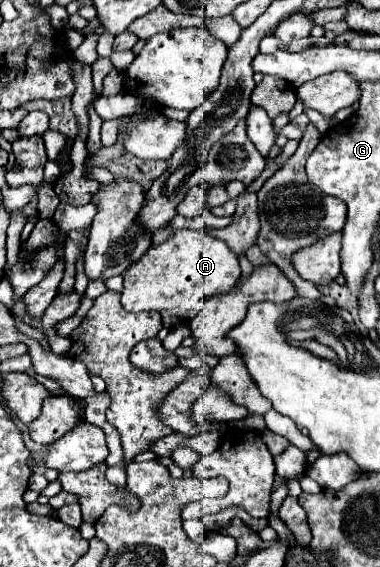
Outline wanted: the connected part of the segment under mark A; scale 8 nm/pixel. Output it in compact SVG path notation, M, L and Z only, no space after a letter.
M177 230L167 242L147 250L125 274L125 288L121 304L129 312L157 310L163 316L165 328L177 328L189 324L197 312L201 312L205 296L227 292L237 284L241 268L231 248L209 236L205 230Z

